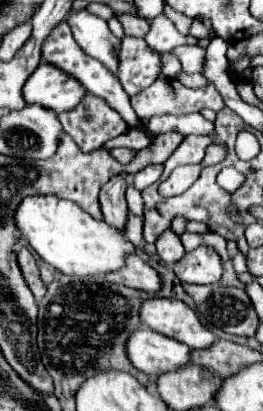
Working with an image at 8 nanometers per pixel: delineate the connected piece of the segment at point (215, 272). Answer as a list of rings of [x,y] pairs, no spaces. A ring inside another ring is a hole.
[[[198,247],[174,263],[174,273],[182,283],[218,283],[222,277],[222,261],[212,247]]]

